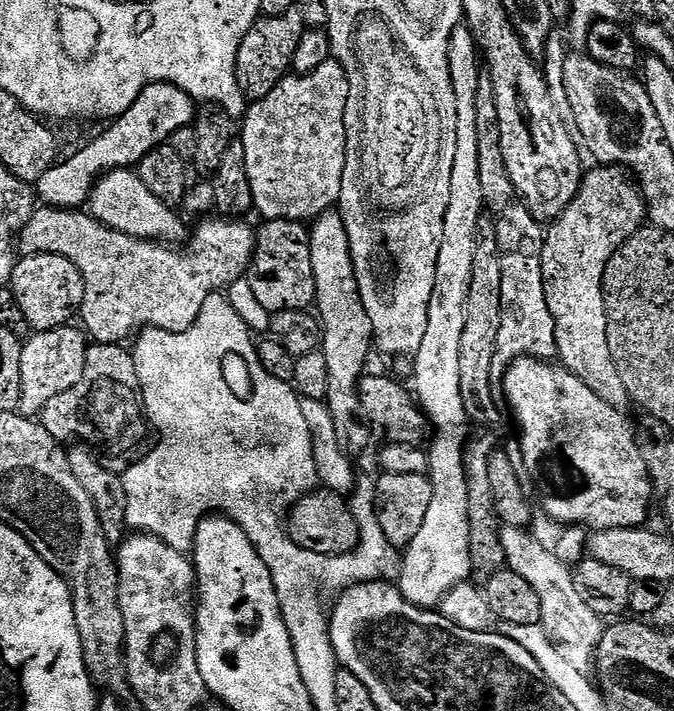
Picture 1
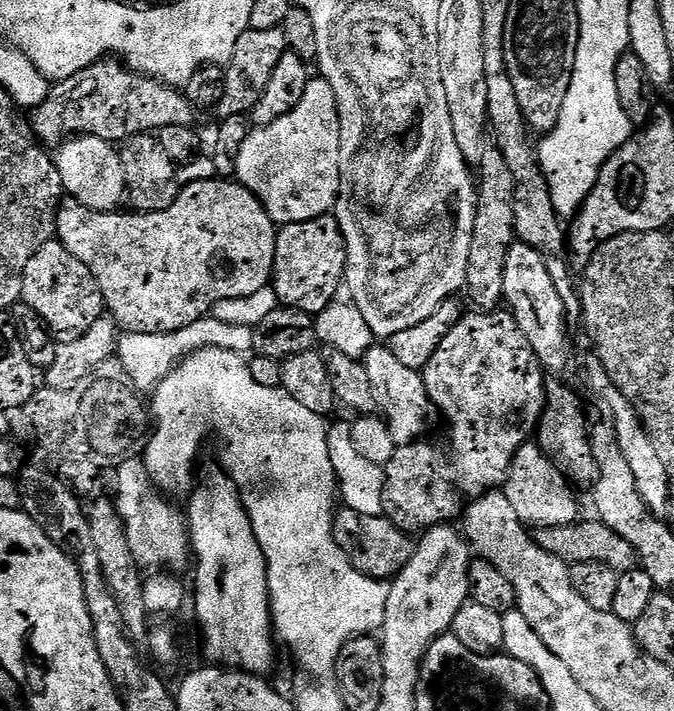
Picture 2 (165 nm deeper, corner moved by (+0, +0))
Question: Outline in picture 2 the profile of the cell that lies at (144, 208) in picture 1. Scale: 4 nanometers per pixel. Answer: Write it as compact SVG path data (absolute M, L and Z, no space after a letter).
M93 136L69 138L60 145L54 159L65 193L82 202L82 206L99 212L114 212L121 207L126 196L124 164L115 143Z

